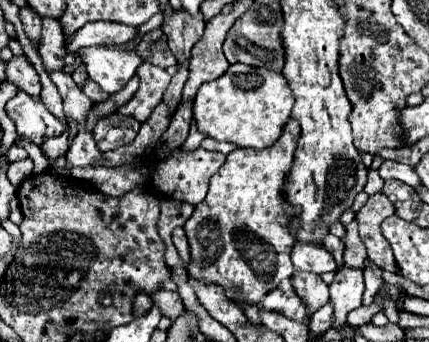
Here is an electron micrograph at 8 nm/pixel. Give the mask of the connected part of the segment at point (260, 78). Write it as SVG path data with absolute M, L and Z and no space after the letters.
M232 64L226 74L200 86L194 98L194 118L198 130L218 142L224 140L242 148L262 150L280 138L282 128L290 120L292 104L294 94L280 72Z

